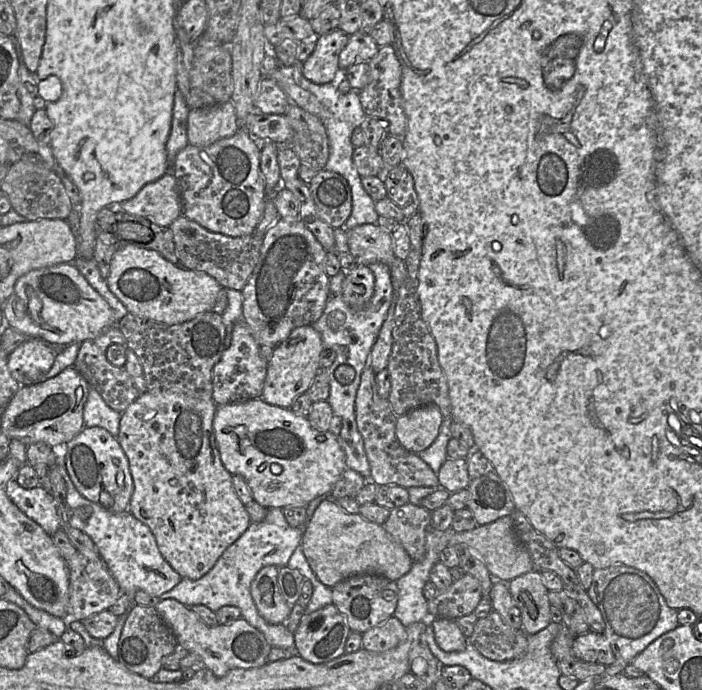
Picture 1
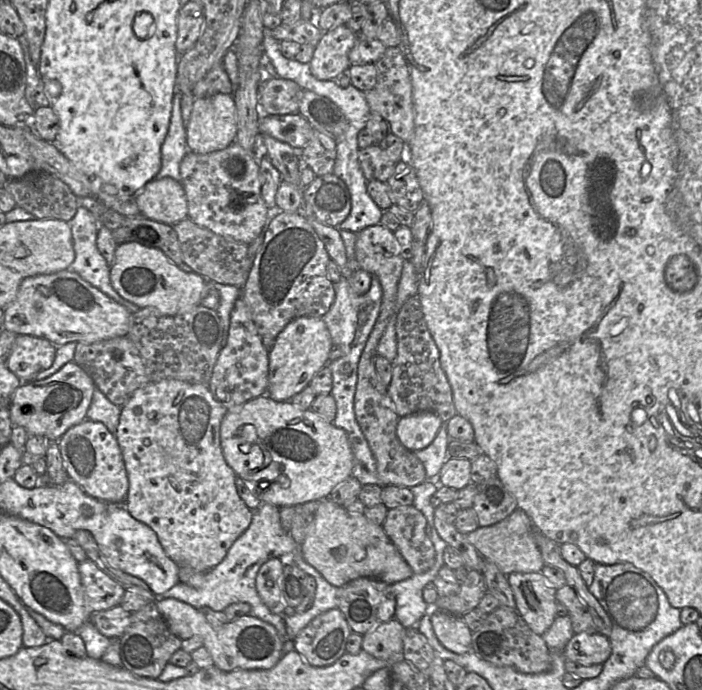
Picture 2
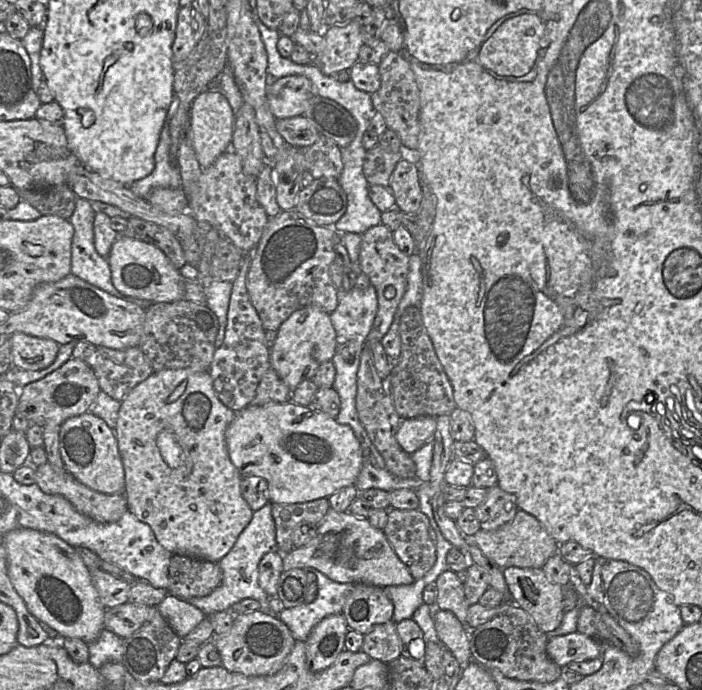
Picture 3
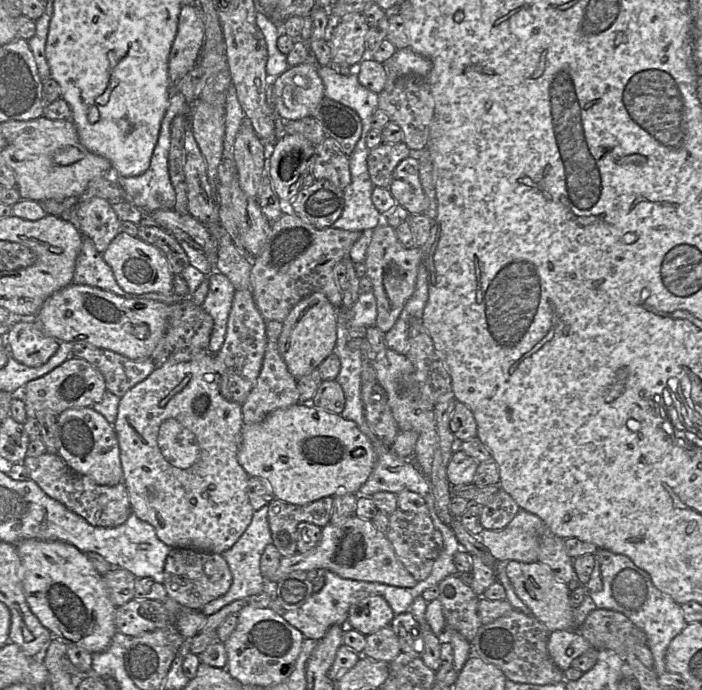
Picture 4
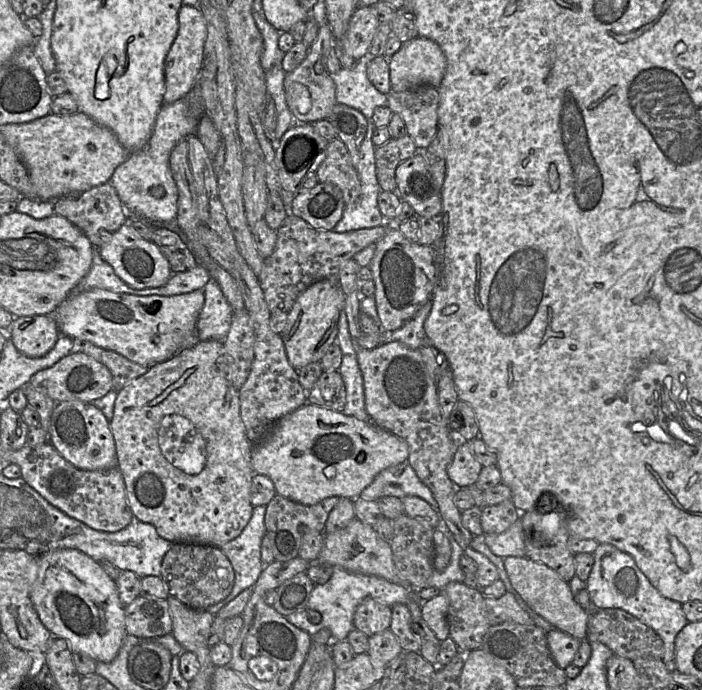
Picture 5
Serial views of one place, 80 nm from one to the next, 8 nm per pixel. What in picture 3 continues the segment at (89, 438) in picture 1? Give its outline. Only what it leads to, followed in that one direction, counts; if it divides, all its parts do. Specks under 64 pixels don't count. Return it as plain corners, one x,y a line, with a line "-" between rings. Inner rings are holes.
87,411
65,420
59,429
60,454
65,469
90,489
104,493
124,493
125,472
114,430

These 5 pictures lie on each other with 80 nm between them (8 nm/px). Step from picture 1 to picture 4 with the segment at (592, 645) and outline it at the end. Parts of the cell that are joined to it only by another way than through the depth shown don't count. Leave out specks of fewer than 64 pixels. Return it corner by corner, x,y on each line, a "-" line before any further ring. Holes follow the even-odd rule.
560,630
549,633
549,655
562,671
568,670
574,659
592,647
592,644
576,630

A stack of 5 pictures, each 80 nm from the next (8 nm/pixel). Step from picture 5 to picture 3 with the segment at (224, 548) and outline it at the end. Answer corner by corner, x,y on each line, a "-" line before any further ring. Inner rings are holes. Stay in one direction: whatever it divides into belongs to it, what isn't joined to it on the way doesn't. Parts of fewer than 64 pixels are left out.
267,503
258,511
253,512
250,523
239,535
232,549
219,561
222,571
220,585
205,597
190,598
186,601
208,616
215,612
230,610
235,603
243,599
252,598
260,603
260,610
274,614
274,611
269,606
269,596
259,586
258,566
265,554
276,550
278,551
278,547
272,506
271,503

